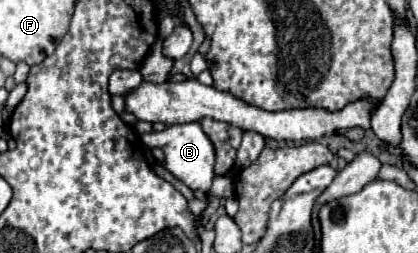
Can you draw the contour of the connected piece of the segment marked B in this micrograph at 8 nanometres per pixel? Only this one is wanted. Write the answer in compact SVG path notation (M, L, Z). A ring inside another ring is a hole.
M184 123L184 125L170 125L160 133L144 135L144 141L152 141L152 147L162 147L164 163L162 167L170 171L178 181L182 181L192 191L210 191L214 179L214 147L210 139L204 135L200 123Z

